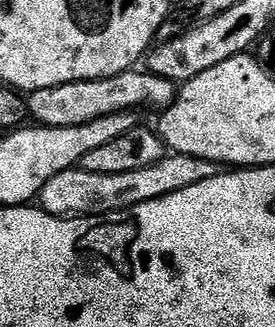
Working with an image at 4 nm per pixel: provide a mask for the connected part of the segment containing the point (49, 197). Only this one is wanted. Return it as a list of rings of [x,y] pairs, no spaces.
[[[173,153],[146,168],[134,168],[134,172],[103,174],[73,168],[66,172],[58,172],[54,180],[44,185],[38,205],[47,214],[59,218],[109,214],[134,208],[138,204],[146,204],[146,200],[158,200],[158,196],[166,196],[170,192],[182,192],[182,188],[190,188],[190,184],[202,184],[202,180],[210,180],[217,172],[217,163],[202,160],[198,156]]]

